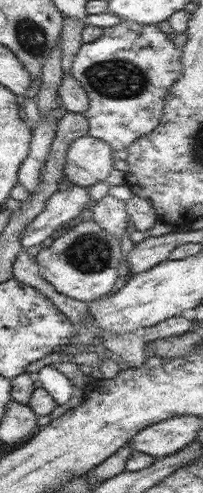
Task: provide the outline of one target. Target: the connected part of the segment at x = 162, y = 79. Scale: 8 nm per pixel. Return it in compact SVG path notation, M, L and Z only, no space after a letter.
M130 20L106 27L100 37L83 43L74 58L71 75L89 95L89 108L84 113L89 121L88 135L106 141L116 153L127 150L136 139L156 129L161 123L168 90L182 71L181 53L182 50L174 46L156 24L139 24Z

